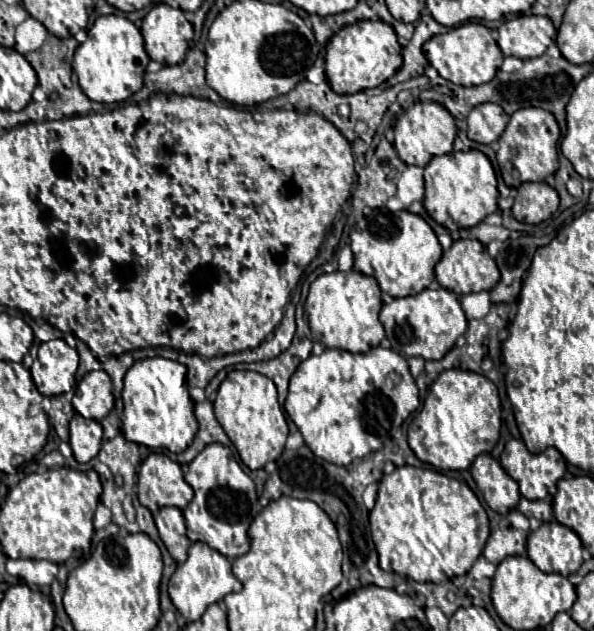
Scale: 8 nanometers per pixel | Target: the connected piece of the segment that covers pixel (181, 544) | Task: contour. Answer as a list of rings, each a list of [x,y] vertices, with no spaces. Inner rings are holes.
[[[163,507],[155,517],[155,523],[159,529],[159,537],[163,539],[171,557],[177,563],[183,563],[191,547],[191,541],[187,539],[187,531],[185,531],[183,513],[177,507]]]

